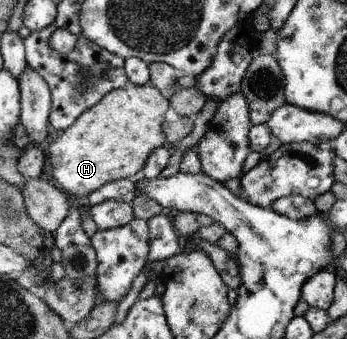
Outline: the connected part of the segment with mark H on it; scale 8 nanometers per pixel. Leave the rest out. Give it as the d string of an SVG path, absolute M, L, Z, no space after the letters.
M128 82L125 88L111 91L46 148L52 181L70 198L78 200L107 183L135 179L152 153L167 142L162 126L170 106L161 90L151 84Z

